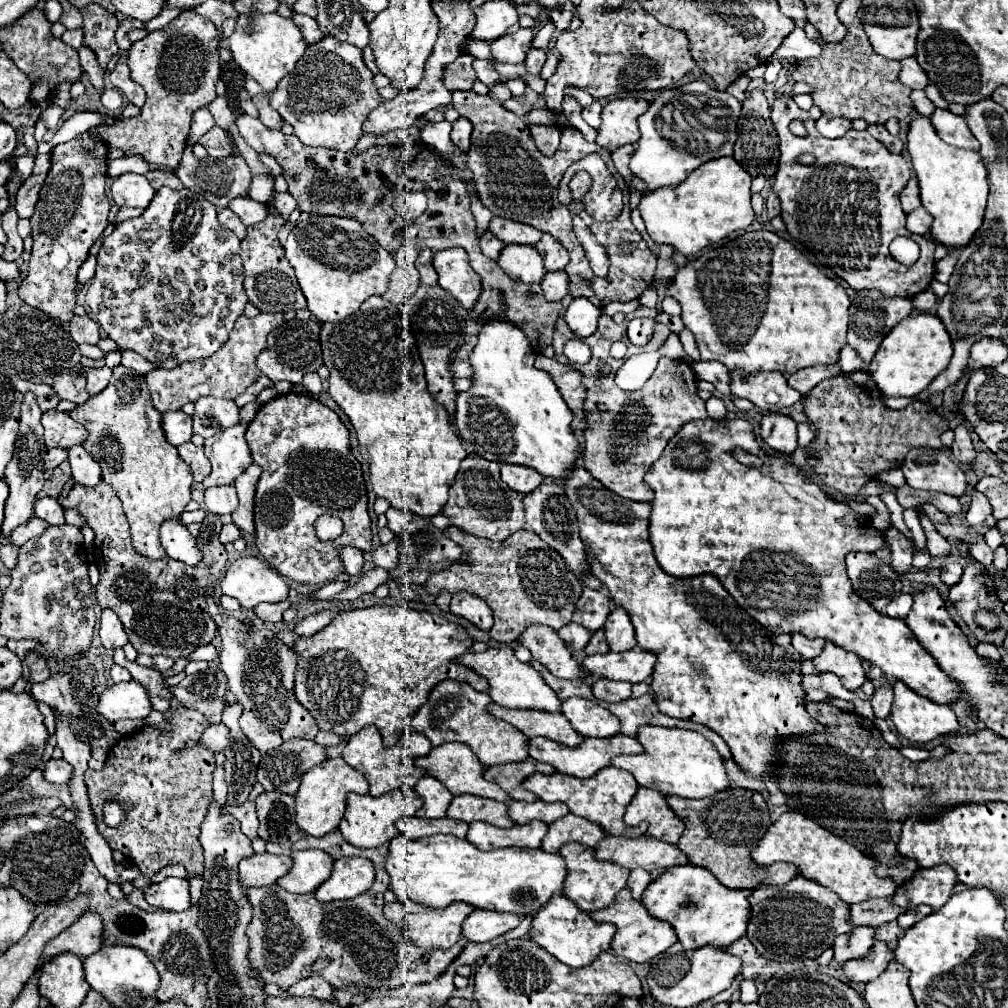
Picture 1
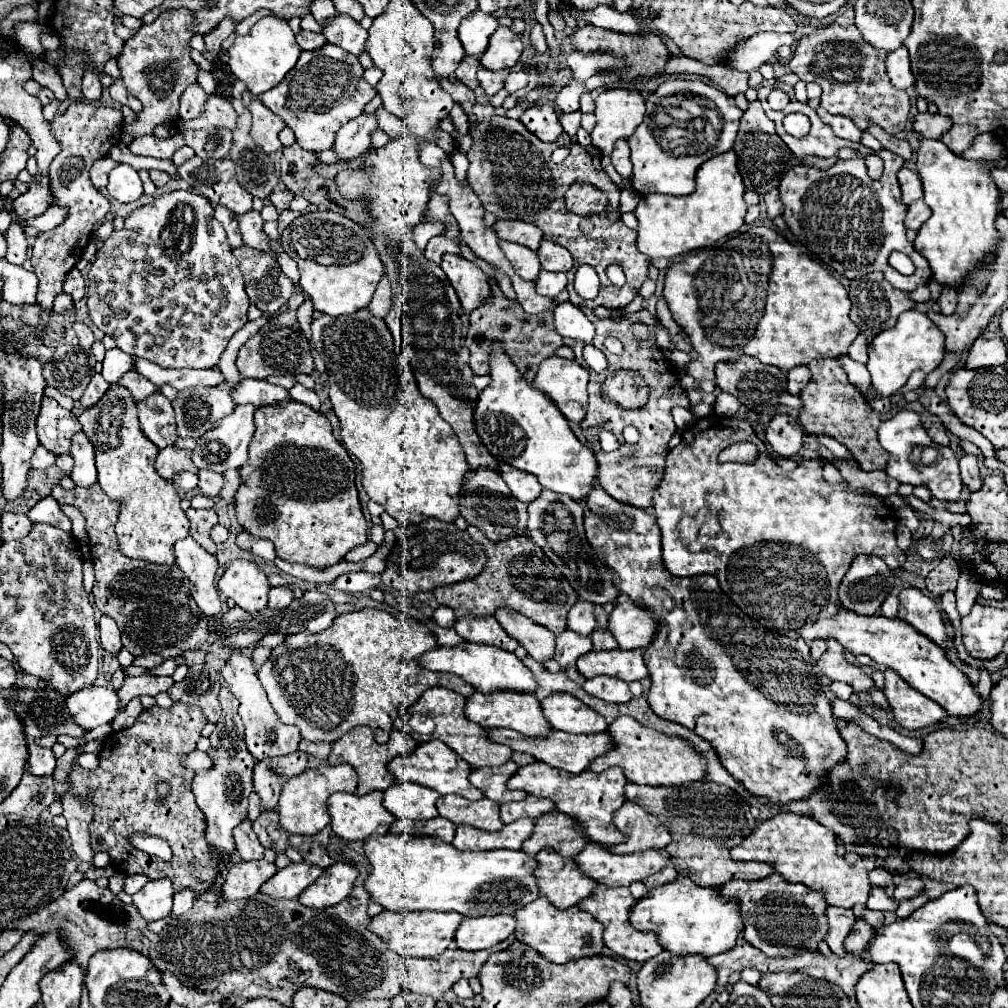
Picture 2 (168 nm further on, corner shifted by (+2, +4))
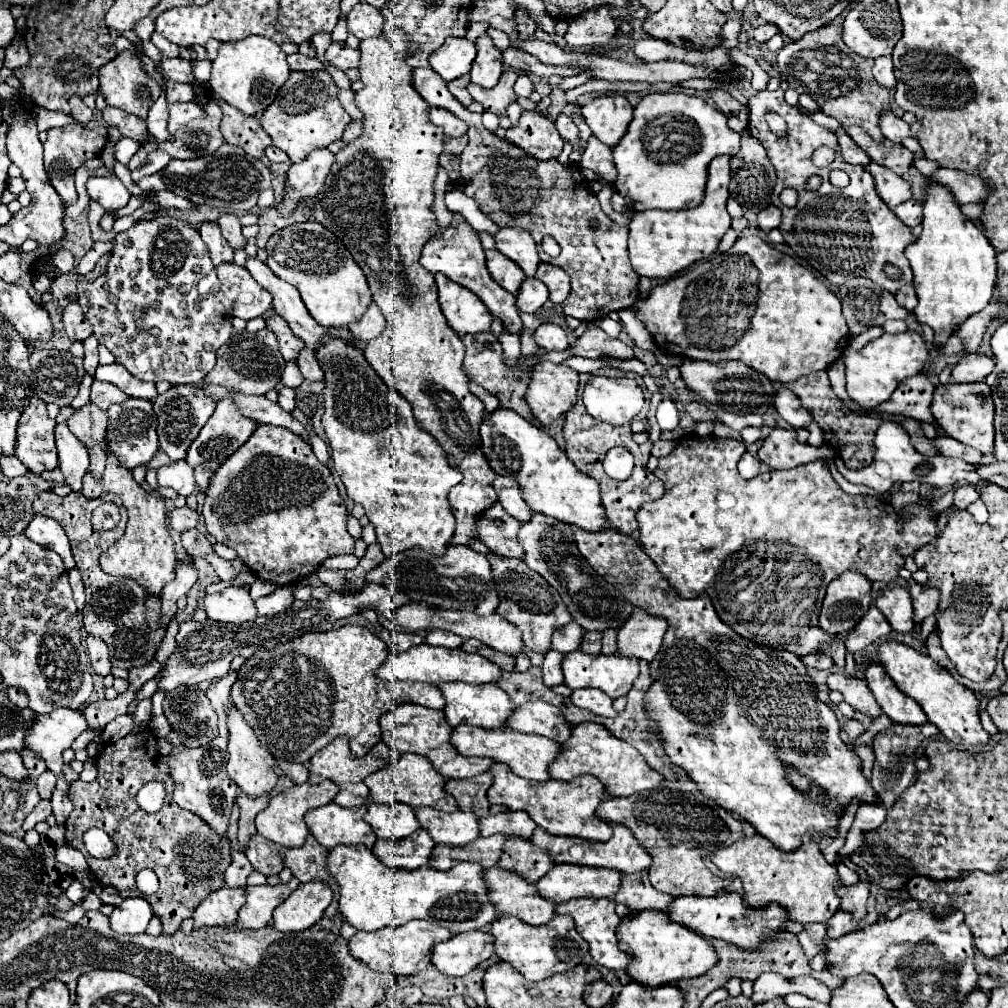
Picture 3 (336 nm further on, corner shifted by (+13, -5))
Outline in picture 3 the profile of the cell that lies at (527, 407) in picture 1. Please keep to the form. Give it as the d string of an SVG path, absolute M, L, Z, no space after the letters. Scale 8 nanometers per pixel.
M496 409L482 423L480 435L482 451L490 467L498 475L514 477L520 483L522 497L534 513L544 513L562 523L576 525L592 533L608 527L600 501L598 481L580 473L544 427L526 423L524 417L510 409Z

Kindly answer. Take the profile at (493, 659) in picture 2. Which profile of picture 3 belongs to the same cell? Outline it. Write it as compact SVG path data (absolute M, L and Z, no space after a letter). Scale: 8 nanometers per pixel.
M422 643L408 651L390 653L390 657L384 661L384 665L380 665L380 669L374 675L382 681L424 681L430 685L440 685L444 681L464 681L472 685L482 685L482 683L496 683L500 677L500 669L482 655L470 655L462 649L432 647Z

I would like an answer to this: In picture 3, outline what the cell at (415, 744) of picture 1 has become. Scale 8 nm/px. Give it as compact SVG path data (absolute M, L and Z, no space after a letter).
M336 737L330 745L326 745L322 751L318 751L312 759L310 759L310 777L308 783L318 785L324 779L330 779L332 783L338 785L338 793L334 797L334 803L340 807L360 807L368 803L368 789L364 785L364 777L374 773L376 769L384 767L388 763L390 757L390 747L380 741L378 745L374 745L374 749L370 749L370 753L366 757L354 757L350 747L348 747L348 737Z

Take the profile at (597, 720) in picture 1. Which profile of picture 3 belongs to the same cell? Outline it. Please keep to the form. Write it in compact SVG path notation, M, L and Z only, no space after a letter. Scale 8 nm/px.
M546 701L514 707L510 717L506 719L506 725L514 731L550 737L552 741L558 741L558 743L570 737L570 725L562 717L562 713L558 713L558 709L554 709Z

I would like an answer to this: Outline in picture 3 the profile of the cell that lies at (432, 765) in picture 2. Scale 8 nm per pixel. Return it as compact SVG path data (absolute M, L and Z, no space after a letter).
M416 753L400 755L394 763L386 765L384 769L374 771L372 775L368 775L364 779L364 783L370 789L370 797L372 797L374 803L382 803L382 805L404 803L404 805L410 805L414 809L434 807L434 809L444 811L444 813L454 813L458 809L458 805L454 803L454 797L450 797L442 789L446 779L442 779L440 773L434 773L434 767L430 763L426 763L424 757L418 757Z

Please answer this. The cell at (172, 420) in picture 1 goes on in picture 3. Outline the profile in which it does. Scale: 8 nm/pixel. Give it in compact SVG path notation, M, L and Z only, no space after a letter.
M128 399L106 409L108 413L108 427L106 427L106 443L118 463L126 469L134 469L138 465L146 465L154 453L158 451L158 435L154 425L154 411L152 403L146 399Z

